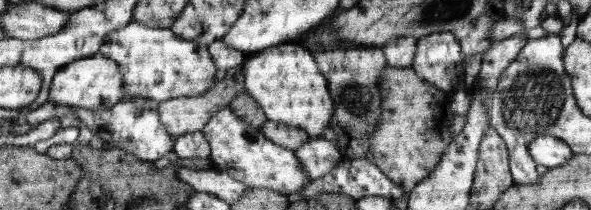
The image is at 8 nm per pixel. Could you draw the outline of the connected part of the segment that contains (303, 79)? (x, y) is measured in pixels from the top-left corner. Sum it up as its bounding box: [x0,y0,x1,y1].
[242,41,334,139]

